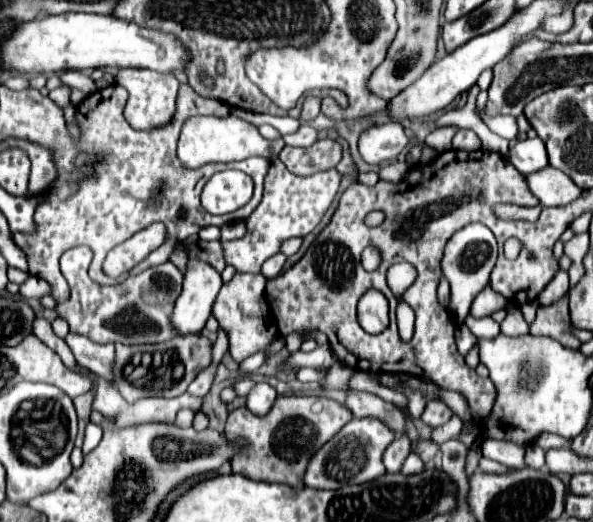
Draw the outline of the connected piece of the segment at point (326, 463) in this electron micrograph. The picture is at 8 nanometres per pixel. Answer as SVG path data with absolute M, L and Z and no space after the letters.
M355 419L351 423L347 423L333 439L329 439L309 461L305 475L303 475L303 483L305 487L313 487L313 489L341 489L343 485L359 485L359 483L367 483L373 477L379 477L385 473L383 467L383 451L385 447L395 439L395 433L385 427L381 421L377 419Z

